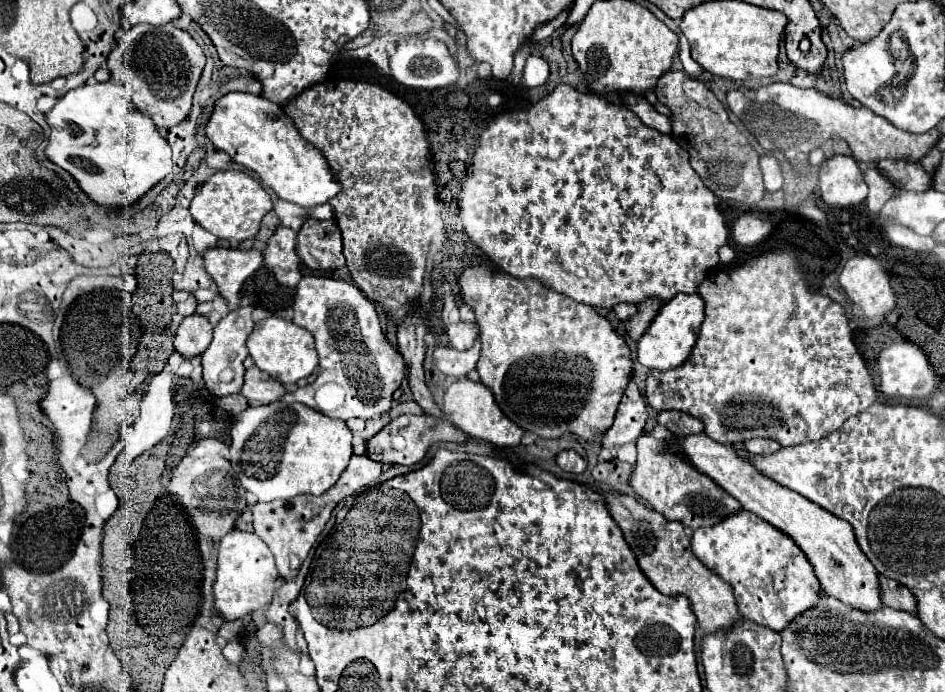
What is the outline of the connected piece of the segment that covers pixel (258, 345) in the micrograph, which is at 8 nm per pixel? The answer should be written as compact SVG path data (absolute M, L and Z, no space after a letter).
M275 316L265 318L255 324L253 332L247 338L247 348L249 348L249 354L255 362L255 366L283 384L295 384L301 378L311 376L319 362L311 332L289 320L275 318Z

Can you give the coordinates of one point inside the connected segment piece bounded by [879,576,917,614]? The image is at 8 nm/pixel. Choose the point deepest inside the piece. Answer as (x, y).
(895, 595)

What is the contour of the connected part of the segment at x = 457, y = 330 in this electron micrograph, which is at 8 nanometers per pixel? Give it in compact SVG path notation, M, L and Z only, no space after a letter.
M457 322L447 328L449 342L457 350L469 350L479 338L479 326L473 322Z

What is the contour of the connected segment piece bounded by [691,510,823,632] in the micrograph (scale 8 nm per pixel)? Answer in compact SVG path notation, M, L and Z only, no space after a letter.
M735 512L715 526L697 528L691 536L691 550L711 572L733 586L743 618L775 632L823 600L823 588L803 550L753 512Z

